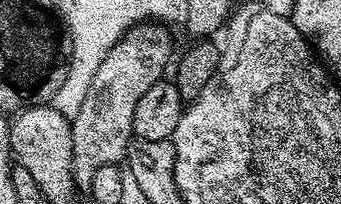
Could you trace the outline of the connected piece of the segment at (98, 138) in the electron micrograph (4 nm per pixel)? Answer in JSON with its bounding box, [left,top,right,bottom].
[71,24,173,187]

